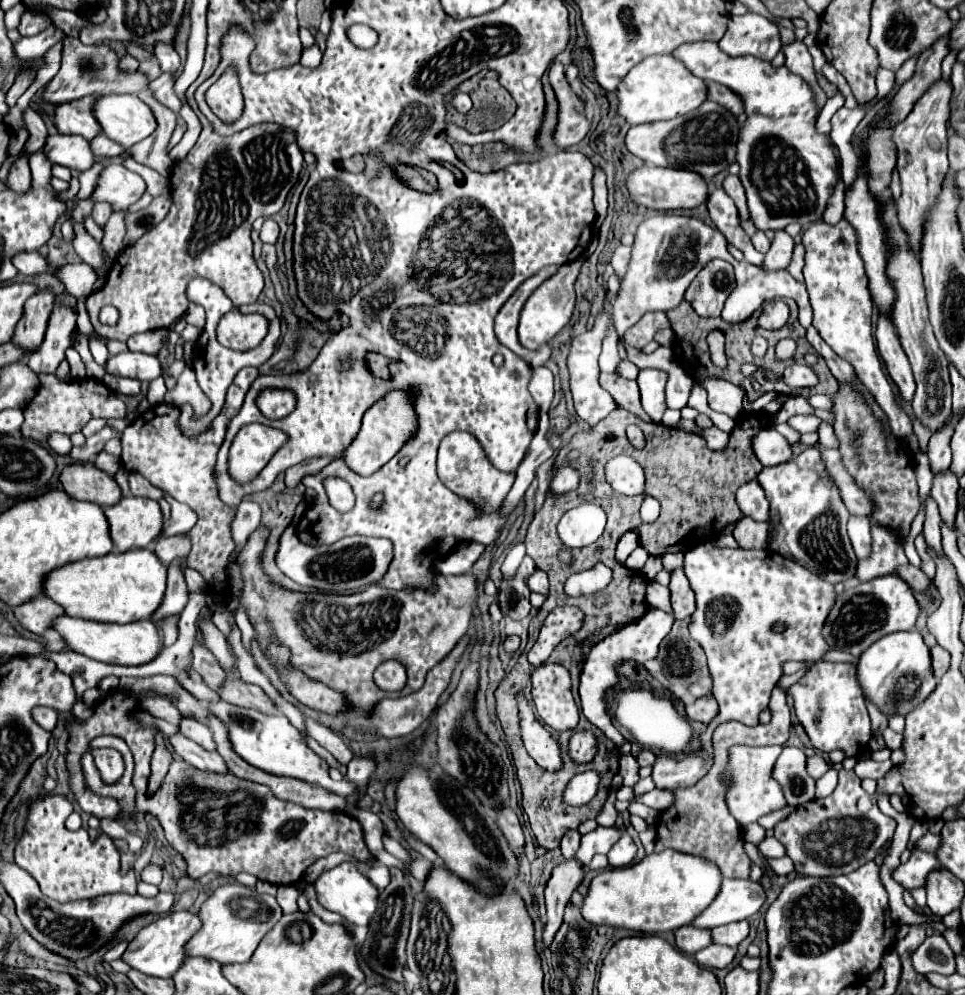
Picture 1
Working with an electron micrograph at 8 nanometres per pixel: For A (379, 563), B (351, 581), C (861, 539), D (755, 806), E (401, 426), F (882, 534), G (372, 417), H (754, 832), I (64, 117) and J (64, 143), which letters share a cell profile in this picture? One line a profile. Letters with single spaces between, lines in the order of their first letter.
A B
C
D
E G
F
H
I
J

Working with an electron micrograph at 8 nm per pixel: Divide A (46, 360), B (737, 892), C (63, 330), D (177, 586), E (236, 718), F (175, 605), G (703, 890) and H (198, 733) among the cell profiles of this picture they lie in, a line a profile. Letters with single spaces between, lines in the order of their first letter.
A C
B
D F
E
G
H

